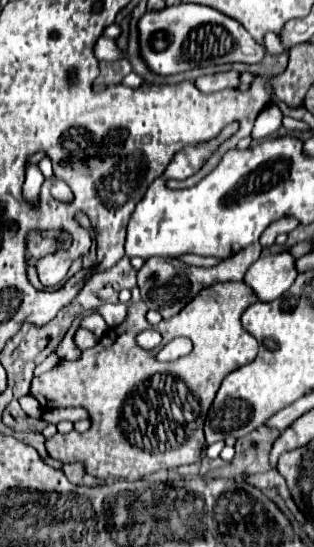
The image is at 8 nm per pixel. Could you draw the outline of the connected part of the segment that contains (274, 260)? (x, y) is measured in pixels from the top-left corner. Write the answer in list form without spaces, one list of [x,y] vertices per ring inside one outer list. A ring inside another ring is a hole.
[[[278,253],[260,257],[244,277],[244,283],[256,293],[258,301],[274,301],[278,299],[296,279],[294,257],[290,253]]]

